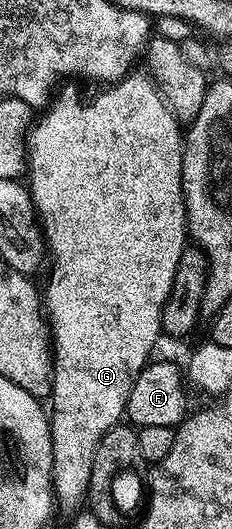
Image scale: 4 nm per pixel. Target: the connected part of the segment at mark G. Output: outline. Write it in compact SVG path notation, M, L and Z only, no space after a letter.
M138 72L128 74L126 78L121 78L118 82L103 88L103 91L96 98L91 98L88 102L82 102L79 99L77 87L65 87L56 98L54 95L50 105L40 113L44 114L40 116L39 123L37 123L37 118L25 138L25 182L31 192L31 203L35 206L37 222L41 227L46 253L49 255L49 266L51 262L51 275L47 278L47 287L42 287L41 302L45 307L45 317L49 323L53 355L49 417L51 420L51 439L53 440L55 495L60 503L79 501L82 503L87 497L94 453L97 452L102 437L110 429L120 425L127 409L132 381L135 375L143 371L143 367L154 355L151 353L155 350L155 341L161 338L163 328L163 307L166 306L171 295L173 280L177 276L177 264L181 260L181 252L189 244L187 200L183 197L185 134L174 110L171 109L167 99L159 93L155 79L146 73L143 74L138 74Z

